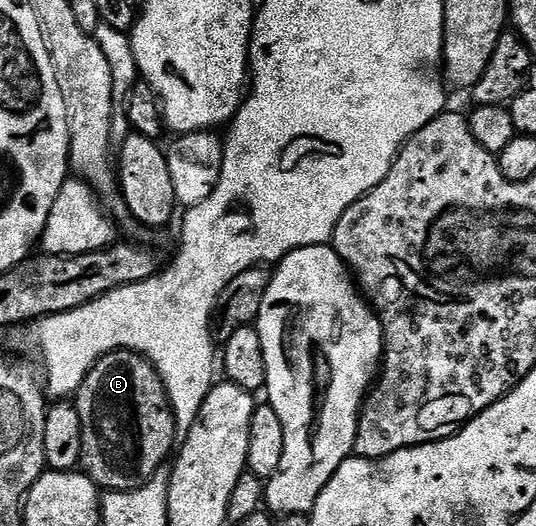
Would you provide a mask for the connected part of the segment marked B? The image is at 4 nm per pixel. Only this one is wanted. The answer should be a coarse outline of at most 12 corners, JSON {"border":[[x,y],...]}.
{"border":[[111,350],[74,405],[80,466],[137,490],[177,445],[164,379]]}

